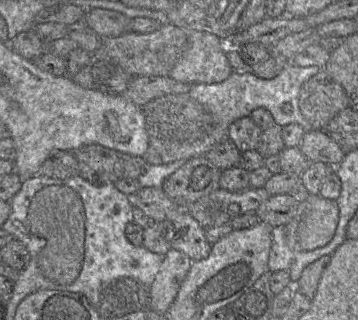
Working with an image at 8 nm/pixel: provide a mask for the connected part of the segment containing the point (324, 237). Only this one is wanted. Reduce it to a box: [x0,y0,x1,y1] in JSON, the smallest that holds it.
[298,195,338,251]

